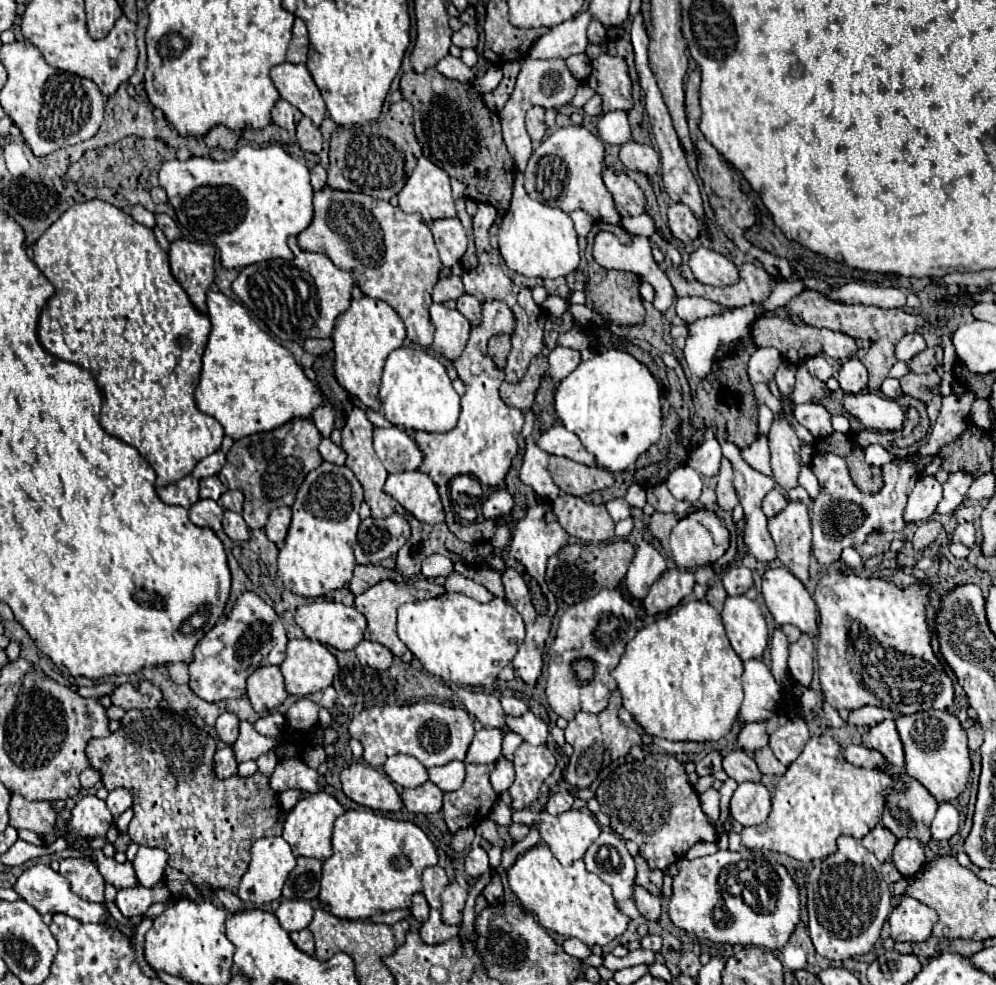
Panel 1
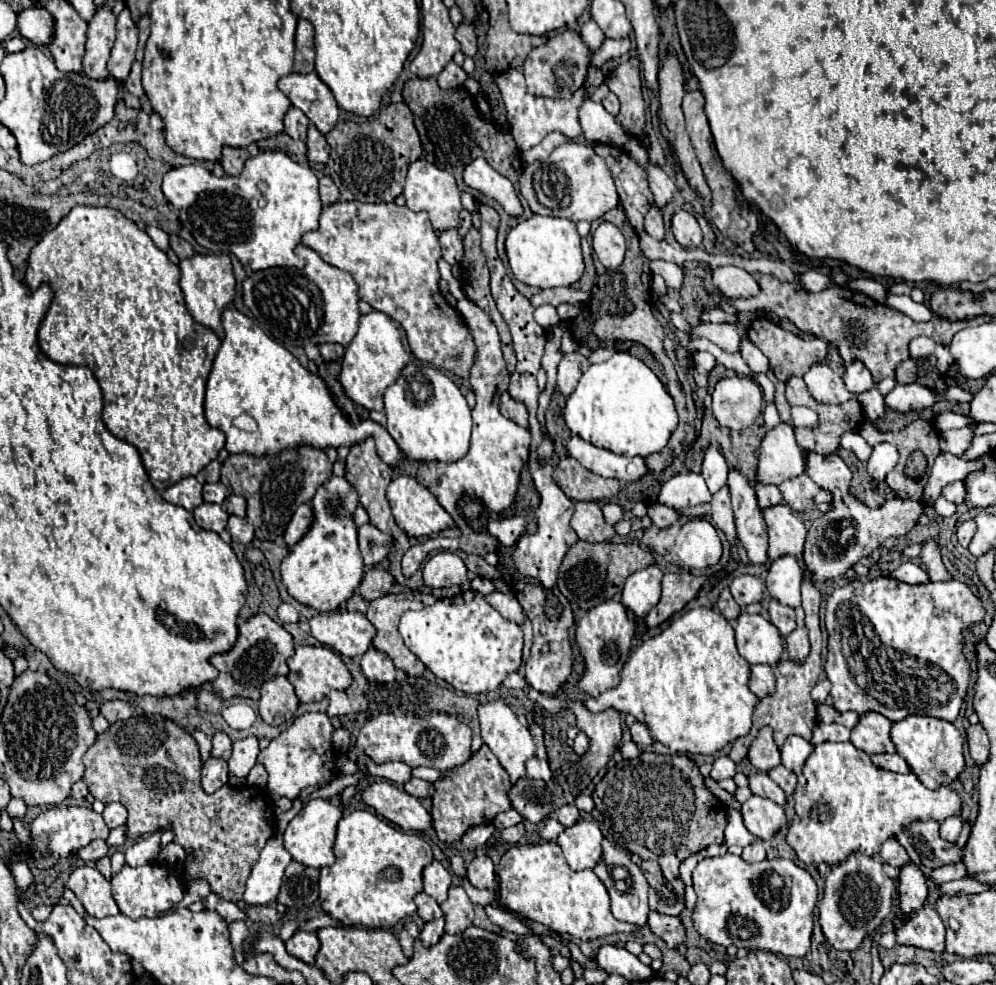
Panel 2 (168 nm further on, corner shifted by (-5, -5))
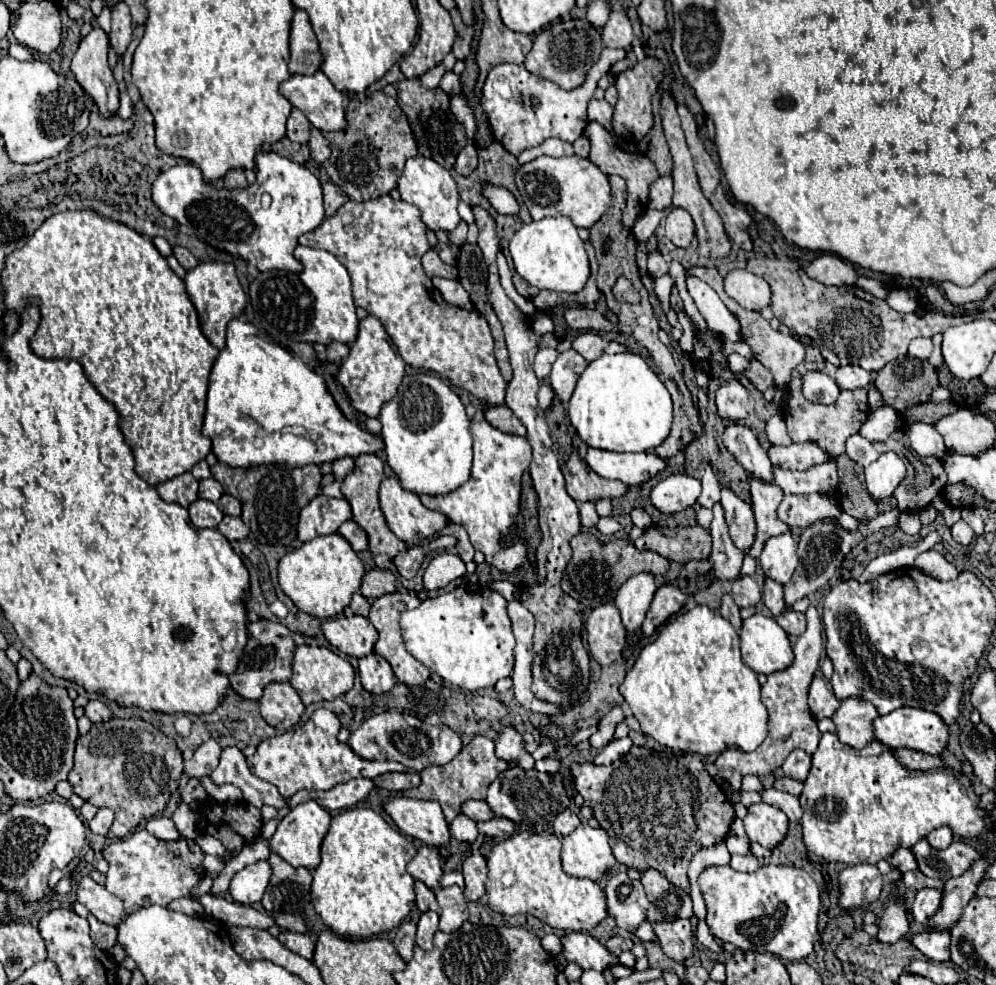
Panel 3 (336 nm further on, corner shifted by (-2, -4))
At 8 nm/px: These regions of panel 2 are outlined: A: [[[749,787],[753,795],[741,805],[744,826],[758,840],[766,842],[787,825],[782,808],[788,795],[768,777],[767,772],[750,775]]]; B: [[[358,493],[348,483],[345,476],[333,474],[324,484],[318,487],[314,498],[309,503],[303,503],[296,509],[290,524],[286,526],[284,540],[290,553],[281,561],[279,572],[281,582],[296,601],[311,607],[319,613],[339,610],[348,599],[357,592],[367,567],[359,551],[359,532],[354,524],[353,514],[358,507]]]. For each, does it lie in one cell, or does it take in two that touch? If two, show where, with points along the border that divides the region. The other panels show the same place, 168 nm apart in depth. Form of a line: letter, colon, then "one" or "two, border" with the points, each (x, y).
A: two, border (753, 795), (765, 796), (782, 807)
B: two, border (311, 502), (313, 520), (300, 540), (290, 549)

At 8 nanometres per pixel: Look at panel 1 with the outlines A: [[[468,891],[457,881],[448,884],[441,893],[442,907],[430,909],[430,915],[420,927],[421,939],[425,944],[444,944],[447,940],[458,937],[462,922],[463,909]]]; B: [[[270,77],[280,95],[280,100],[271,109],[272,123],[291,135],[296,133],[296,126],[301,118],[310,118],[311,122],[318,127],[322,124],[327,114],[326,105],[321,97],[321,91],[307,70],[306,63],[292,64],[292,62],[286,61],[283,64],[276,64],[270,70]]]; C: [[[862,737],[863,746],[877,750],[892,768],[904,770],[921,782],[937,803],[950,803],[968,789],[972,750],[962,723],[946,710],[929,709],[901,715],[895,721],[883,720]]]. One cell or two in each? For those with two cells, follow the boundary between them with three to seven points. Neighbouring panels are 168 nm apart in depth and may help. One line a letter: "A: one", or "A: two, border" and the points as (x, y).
A: two, border (440, 909), (441, 918), (446, 923), (457, 925)
B: two, border (280, 99), (286, 99), (304, 116)
C: two, border (895, 721), (894, 723), (904, 753), (904, 769)

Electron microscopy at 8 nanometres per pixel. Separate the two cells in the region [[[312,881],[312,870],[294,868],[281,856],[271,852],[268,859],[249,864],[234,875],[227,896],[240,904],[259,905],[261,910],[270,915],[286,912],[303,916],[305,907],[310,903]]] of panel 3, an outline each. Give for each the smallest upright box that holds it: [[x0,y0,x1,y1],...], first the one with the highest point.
[[259,852,312,916],[227,859,271,906]]

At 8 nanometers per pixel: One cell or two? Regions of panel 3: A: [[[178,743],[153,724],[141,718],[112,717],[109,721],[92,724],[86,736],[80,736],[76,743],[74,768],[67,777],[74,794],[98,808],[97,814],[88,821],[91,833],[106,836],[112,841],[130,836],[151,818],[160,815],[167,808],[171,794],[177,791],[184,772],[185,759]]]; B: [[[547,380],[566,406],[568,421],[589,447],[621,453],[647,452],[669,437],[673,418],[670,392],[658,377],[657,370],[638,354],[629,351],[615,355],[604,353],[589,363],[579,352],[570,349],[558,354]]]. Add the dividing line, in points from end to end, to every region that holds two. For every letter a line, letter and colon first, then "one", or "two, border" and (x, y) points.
A: two, border (98, 809), (104, 806), (114, 814), (106, 835)
B: two, border (589, 363), (576, 379), (574, 390), (566, 406)

